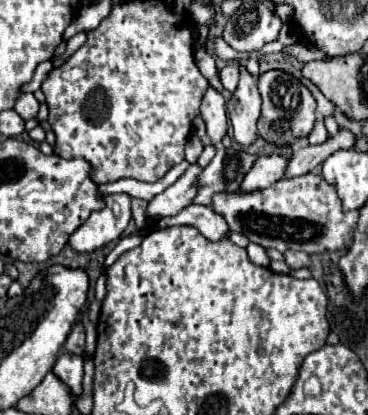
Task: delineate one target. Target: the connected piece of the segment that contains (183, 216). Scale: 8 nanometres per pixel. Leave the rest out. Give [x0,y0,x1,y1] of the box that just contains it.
[157,203,229,241]

